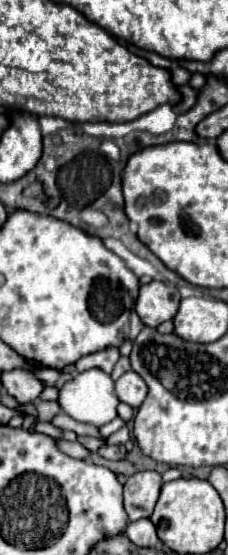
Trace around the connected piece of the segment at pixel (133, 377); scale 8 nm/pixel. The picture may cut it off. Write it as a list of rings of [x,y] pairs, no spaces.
[[[128,370],[126,374],[122,374],[116,380],[116,394],[118,394],[120,402],[126,402],[136,410],[144,402],[148,388],[146,388],[144,380],[134,370]]]

